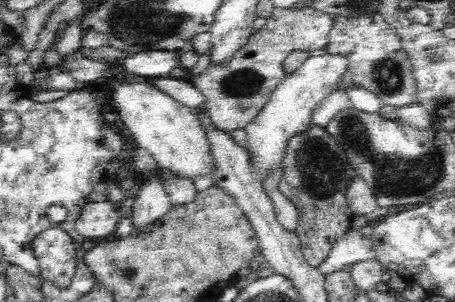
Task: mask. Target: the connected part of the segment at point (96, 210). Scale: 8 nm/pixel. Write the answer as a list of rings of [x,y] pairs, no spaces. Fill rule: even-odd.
[[[89,201],[84,206],[81,217],[75,223],[80,236],[86,240],[93,237],[102,240],[108,233],[114,231],[121,215],[112,215],[112,213],[119,213],[112,207],[114,205],[109,201]]]

